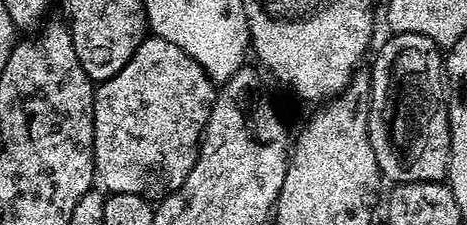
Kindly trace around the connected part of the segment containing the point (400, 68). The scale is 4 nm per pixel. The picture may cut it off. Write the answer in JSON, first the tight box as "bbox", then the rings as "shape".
{"bbox":[369,33,451,183],"shape":[[[396,33],[389,36],[375,57],[375,70],[370,70],[371,118],[369,135],[377,155],[379,172],[391,183],[440,181],[451,168],[451,119],[448,98],[443,98],[439,84],[445,81],[445,53],[440,45],[425,35]]]}

